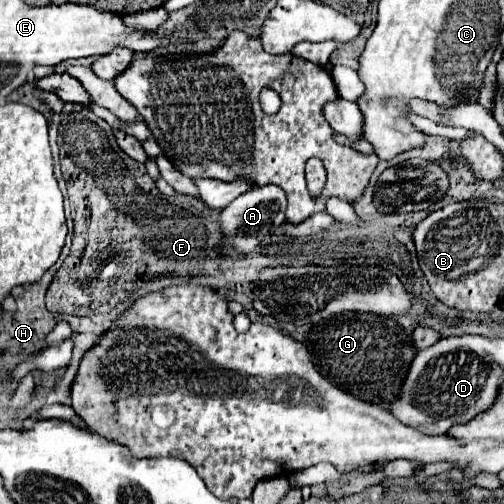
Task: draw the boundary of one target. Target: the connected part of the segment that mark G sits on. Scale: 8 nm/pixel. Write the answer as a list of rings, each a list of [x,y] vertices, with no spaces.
[[[341,313],[319,323],[307,335],[307,349],[323,377],[327,377],[331,383],[335,383],[347,393],[363,401],[383,403],[383,407],[389,407],[391,401],[397,397],[403,385],[403,379],[407,375],[407,369],[417,355],[417,349],[411,345],[411,337],[395,321],[381,319],[381,315],[375,315],[375,313]]]

